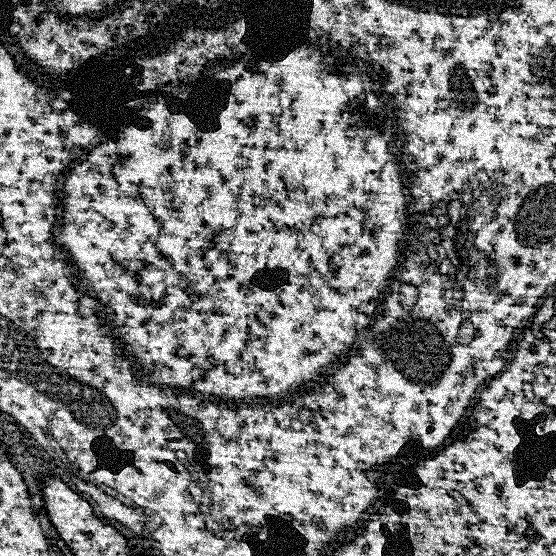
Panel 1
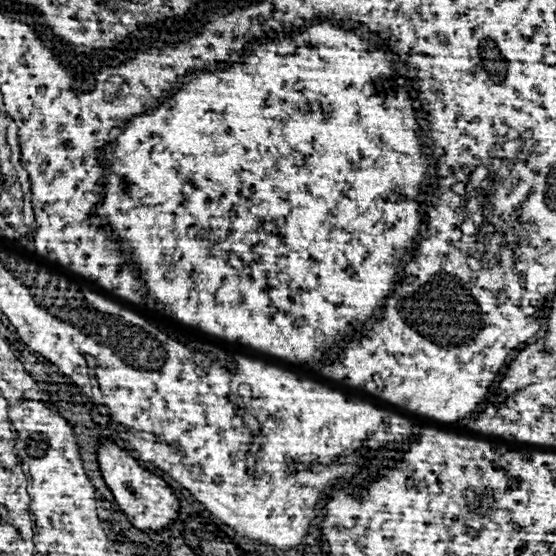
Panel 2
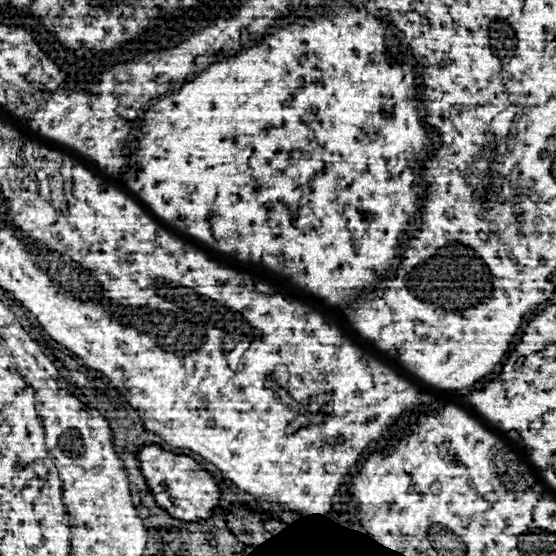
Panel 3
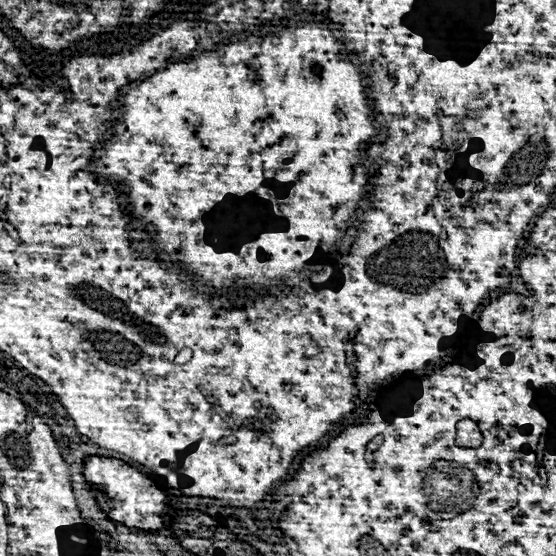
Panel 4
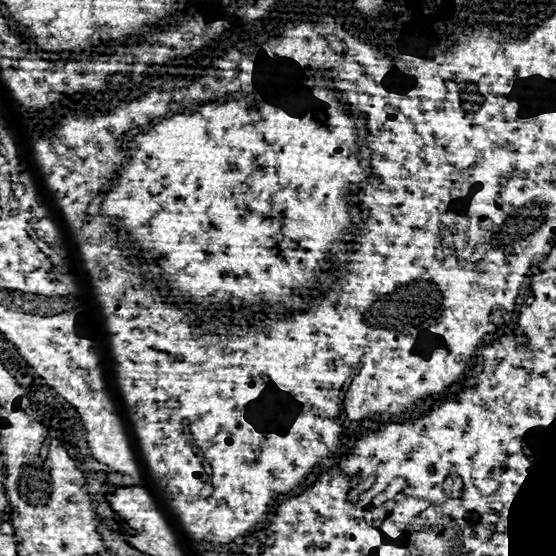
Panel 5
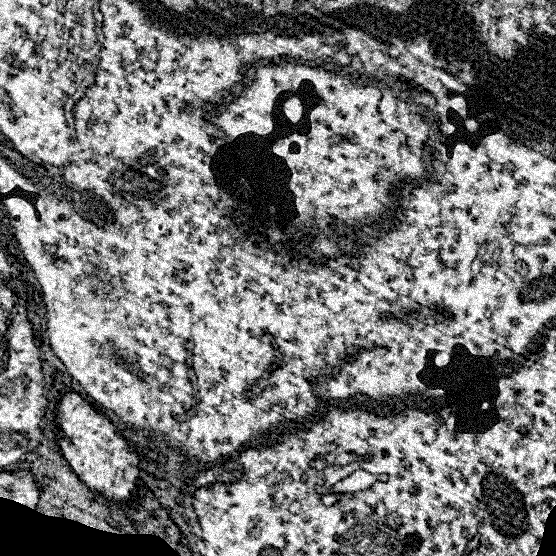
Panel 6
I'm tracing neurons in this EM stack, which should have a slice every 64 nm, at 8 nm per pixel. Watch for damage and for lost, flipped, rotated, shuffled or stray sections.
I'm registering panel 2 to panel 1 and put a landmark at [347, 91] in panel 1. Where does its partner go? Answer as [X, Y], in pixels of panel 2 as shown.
[376, 57]

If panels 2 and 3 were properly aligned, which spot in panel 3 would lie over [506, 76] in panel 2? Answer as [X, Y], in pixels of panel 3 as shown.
[514, 44]

